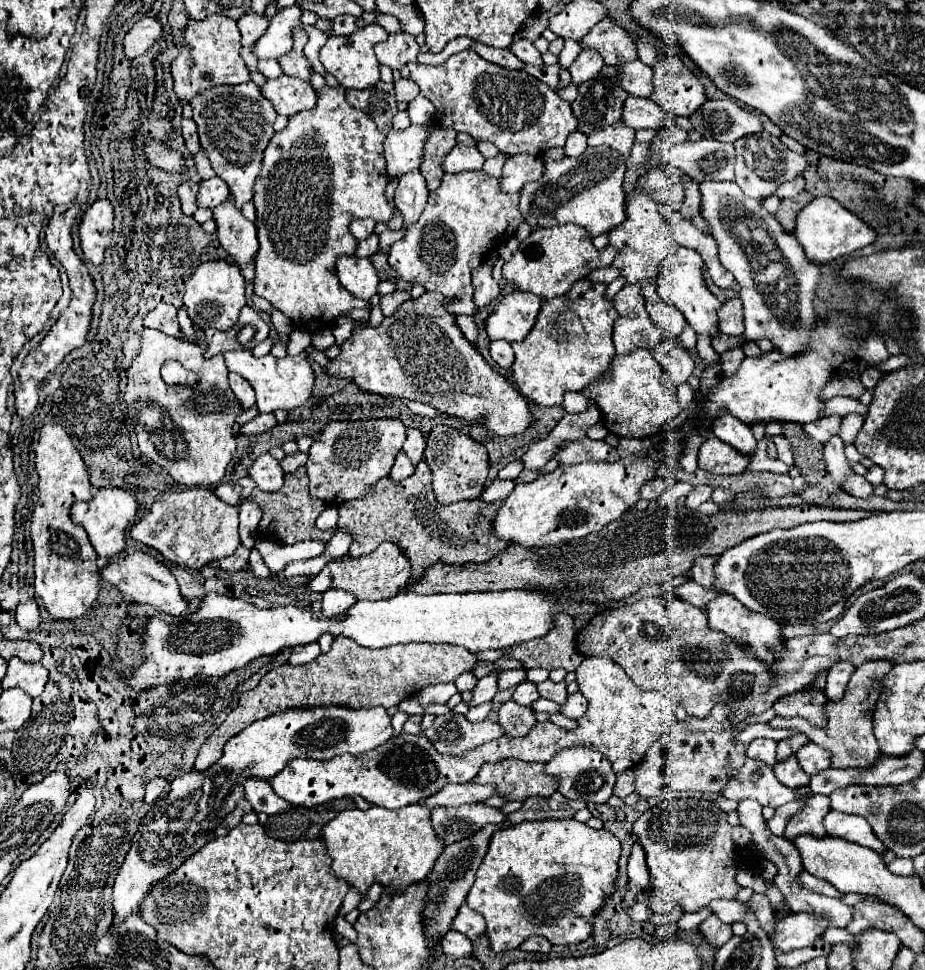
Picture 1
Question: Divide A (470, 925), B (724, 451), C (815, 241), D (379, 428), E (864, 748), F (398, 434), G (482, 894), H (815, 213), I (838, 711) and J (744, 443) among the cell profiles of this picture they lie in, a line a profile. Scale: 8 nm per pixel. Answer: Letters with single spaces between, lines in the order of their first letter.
A
B
C H
D F
E I
G
J

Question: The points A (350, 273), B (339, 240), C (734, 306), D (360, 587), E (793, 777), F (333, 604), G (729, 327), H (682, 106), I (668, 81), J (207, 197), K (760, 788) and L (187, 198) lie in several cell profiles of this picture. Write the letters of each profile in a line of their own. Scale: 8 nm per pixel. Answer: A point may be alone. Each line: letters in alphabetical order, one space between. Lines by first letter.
A
B
C G
D
E
F
H I
J
K
L

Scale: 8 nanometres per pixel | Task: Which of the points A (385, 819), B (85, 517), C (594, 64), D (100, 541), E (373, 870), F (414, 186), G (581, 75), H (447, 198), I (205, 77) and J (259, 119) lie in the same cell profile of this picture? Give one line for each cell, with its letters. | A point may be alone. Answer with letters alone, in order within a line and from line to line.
A E
B D
C G
F
H
I
J

